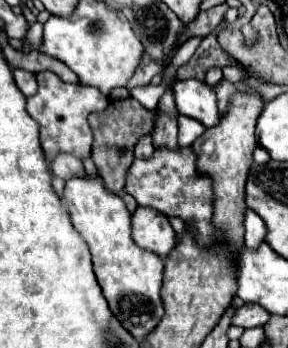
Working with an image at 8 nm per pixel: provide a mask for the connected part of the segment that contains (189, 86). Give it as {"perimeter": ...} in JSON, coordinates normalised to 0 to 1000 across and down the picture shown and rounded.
{"perimeter":[[[681,227],[604,233],[597,244],[611,279],[611,313],[625,330],[688,342],[708,365],[743,365],[764,342],[750,307],[750,267],[729,244]]]}

